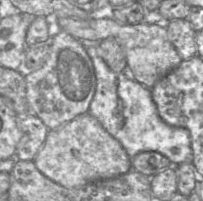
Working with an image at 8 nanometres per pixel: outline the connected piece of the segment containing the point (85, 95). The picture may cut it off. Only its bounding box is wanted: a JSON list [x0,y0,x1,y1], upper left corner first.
[23,29,96,130]

